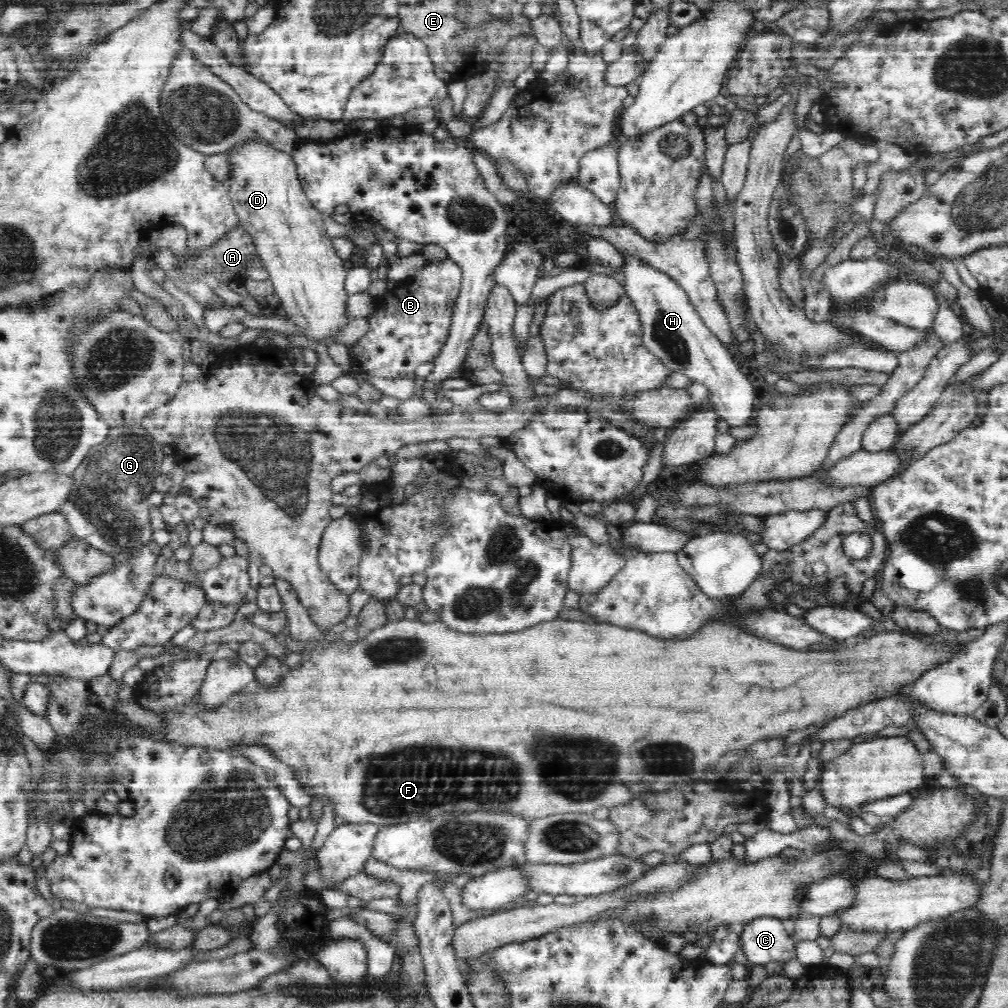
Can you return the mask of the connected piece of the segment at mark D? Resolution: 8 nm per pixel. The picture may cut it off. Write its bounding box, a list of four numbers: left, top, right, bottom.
[224,142,351,344]

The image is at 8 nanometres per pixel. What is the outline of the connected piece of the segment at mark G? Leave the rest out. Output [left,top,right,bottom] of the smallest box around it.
[58,424,165,565]

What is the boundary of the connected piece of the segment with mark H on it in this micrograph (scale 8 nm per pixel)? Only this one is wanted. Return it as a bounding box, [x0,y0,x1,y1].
[620,257,759,433]

